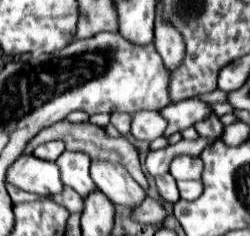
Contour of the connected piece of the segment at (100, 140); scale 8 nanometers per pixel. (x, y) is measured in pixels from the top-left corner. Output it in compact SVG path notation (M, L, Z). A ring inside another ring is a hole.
M58 121L54 125L50 125L48 129L40 131L26 147L24 153L30 153L34 147L38 147L40 143L46 143L46 141L52 141L52 139L60 139L66 143L66 149L76 149L76 151L82 151L82 153L88 153L92 159L96 161L110 161L110 163L120 163L144 189L148 189L148 179L140 167L140 159L138 159L138 151L134 149L134 145L126 139L126 137L110 137L106 135L104 127L98 127L98 125L92 125L92 123L70 123L70 121Z

